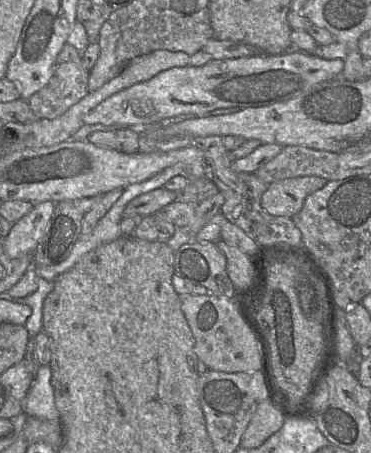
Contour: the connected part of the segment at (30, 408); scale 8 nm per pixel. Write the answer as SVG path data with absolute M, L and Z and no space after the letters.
M40 364L40 369L24 401L24 413L28 417L59 421L59 412L55 405L49 364Z

